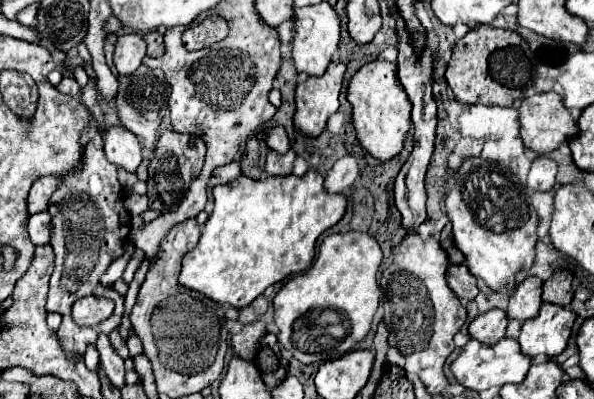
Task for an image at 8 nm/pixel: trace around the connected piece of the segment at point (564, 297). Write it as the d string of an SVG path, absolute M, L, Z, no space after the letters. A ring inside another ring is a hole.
M557 269L543 283L543 301L567 307L573 299L573 273L567 269Z

